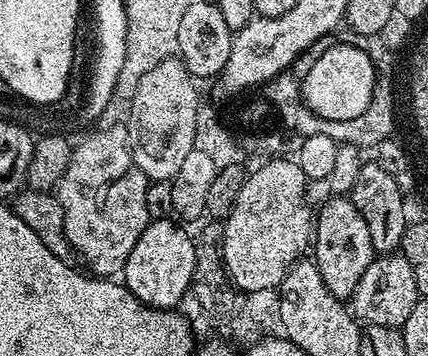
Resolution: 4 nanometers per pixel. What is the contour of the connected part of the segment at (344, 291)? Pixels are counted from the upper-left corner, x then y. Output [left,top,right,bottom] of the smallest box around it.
[314,194,374,301]

